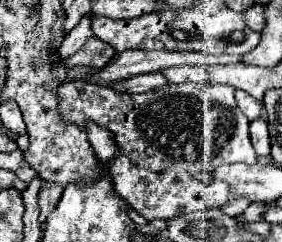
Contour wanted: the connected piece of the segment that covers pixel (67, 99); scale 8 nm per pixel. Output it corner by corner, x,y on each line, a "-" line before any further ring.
70,81
58,89
60,107
64,121
76,123
84,127
90,119
100,127
110,129
116,135
116,143
122,153
110,161
110,175
114,181
114,189
120,197
124,197
144,219
176,219
194,211
220,209
230,199
230,187
222,181
214,181
206,185
198,181
198,175
204,173
206,167
218,167
222,163
256,163
256,151
250,143
248,125
250,121
240,111
234,99
232,85
218,83
180,83
166,85
146,95
128,95
118,93
112,87
98,87
88,81

